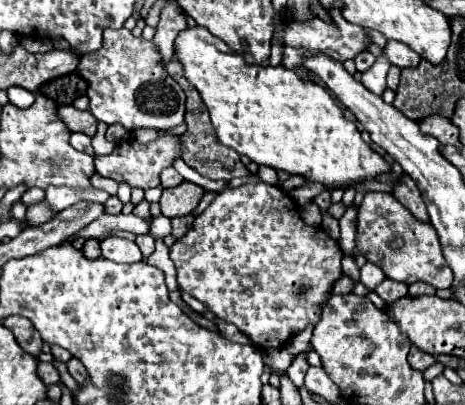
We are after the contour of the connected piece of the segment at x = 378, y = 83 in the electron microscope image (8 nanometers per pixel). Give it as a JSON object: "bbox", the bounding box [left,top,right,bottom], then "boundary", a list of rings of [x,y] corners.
{"bbox":[362,63,390,95],"boundary":[[[374,63],[368,71],[362,73],[362,85],[376,93],[376,95],[382,95],[384,89],[386,89],[386,73],[390,69],[390,63]]]}

